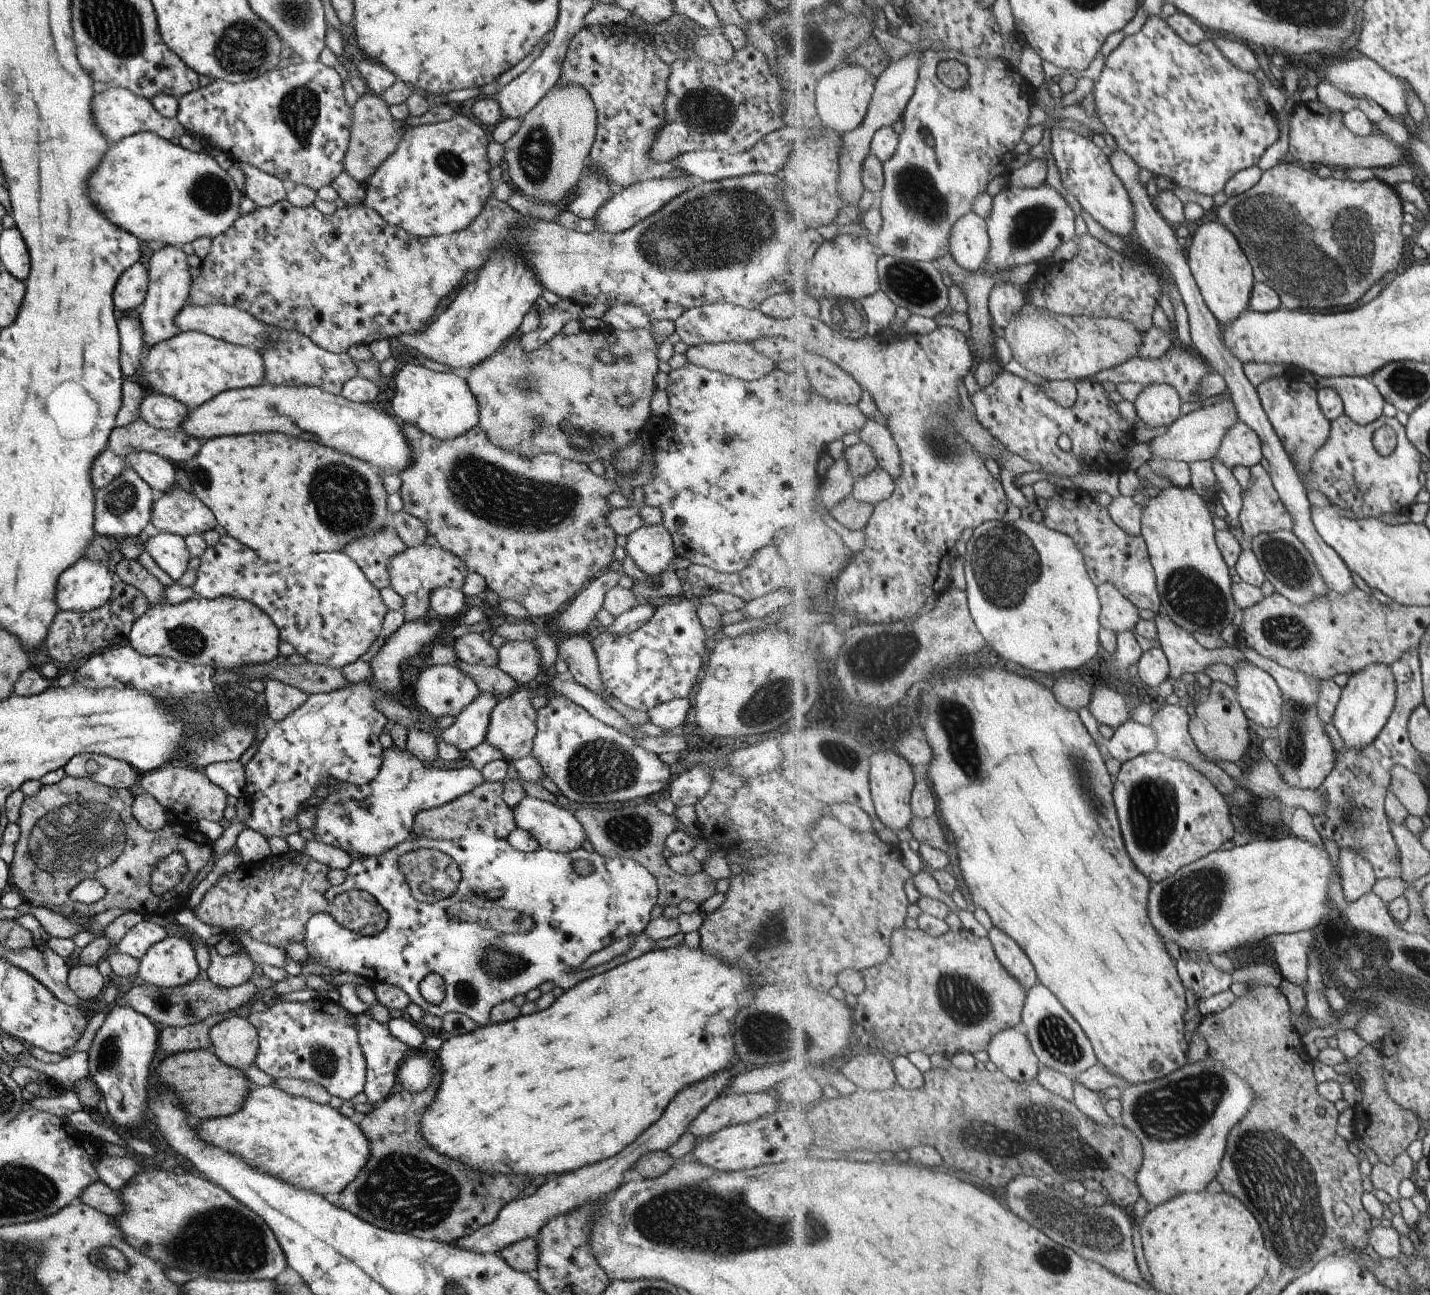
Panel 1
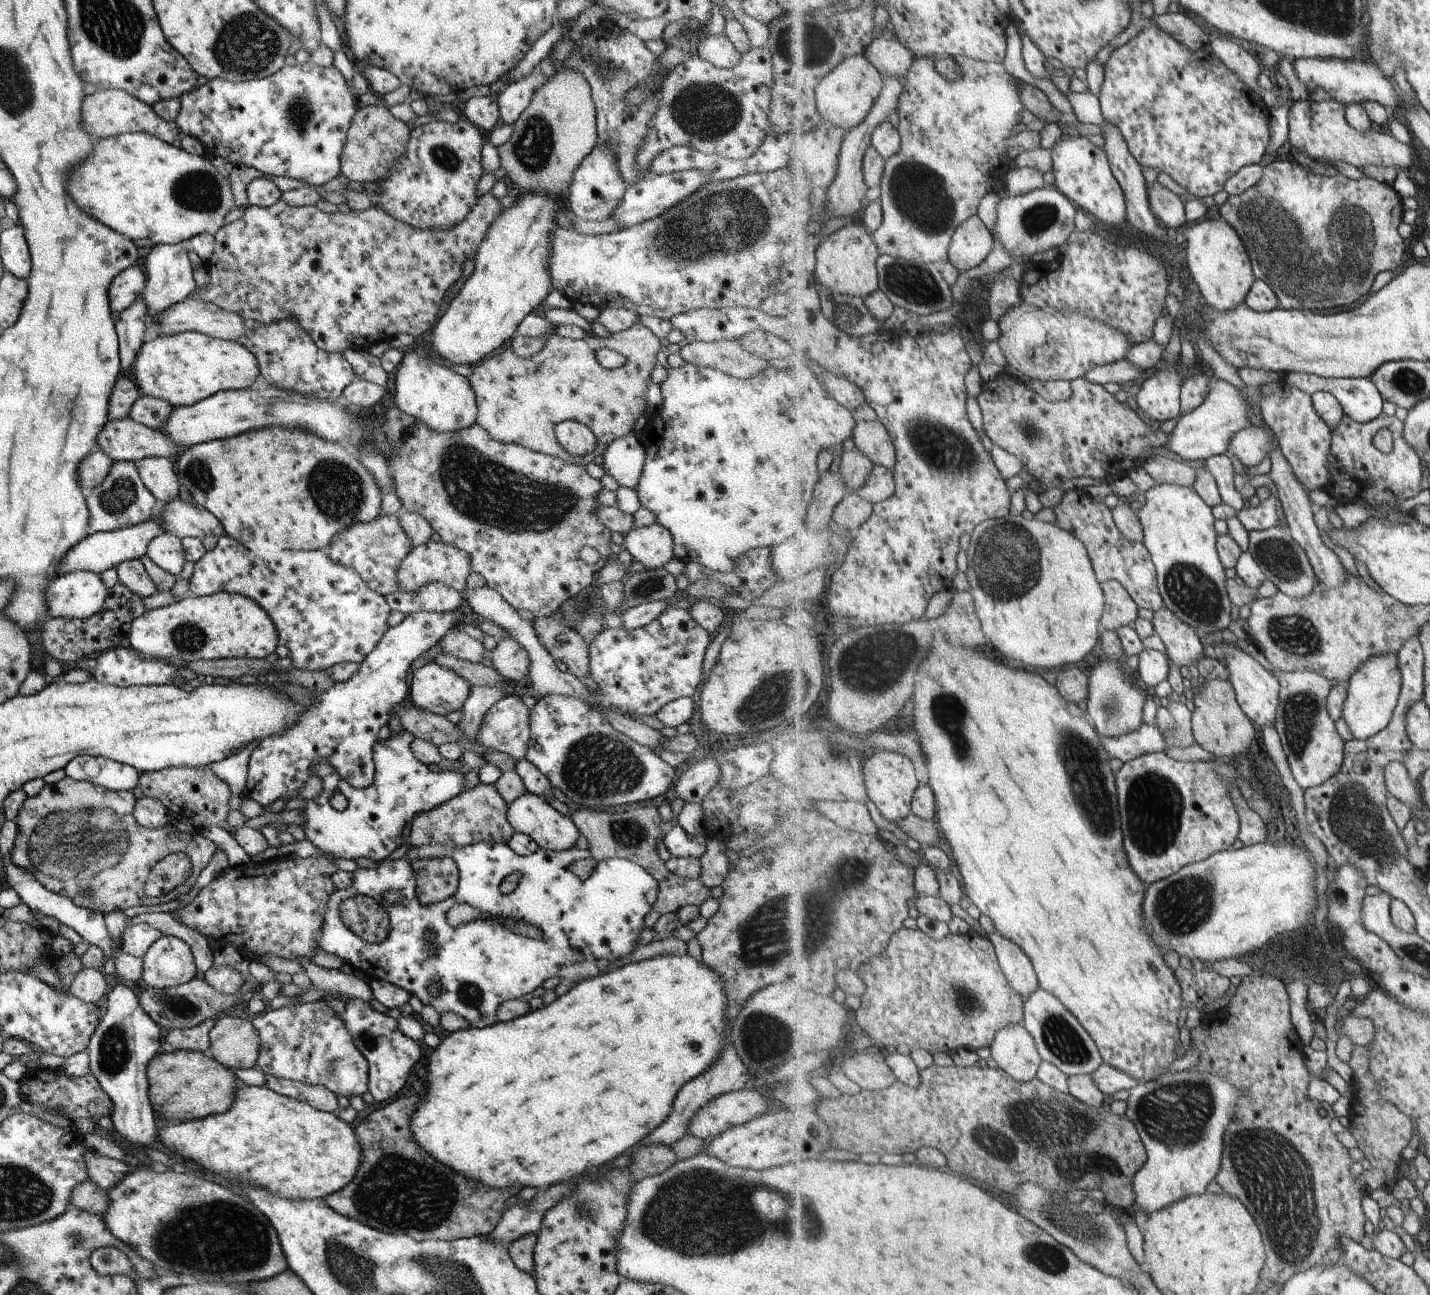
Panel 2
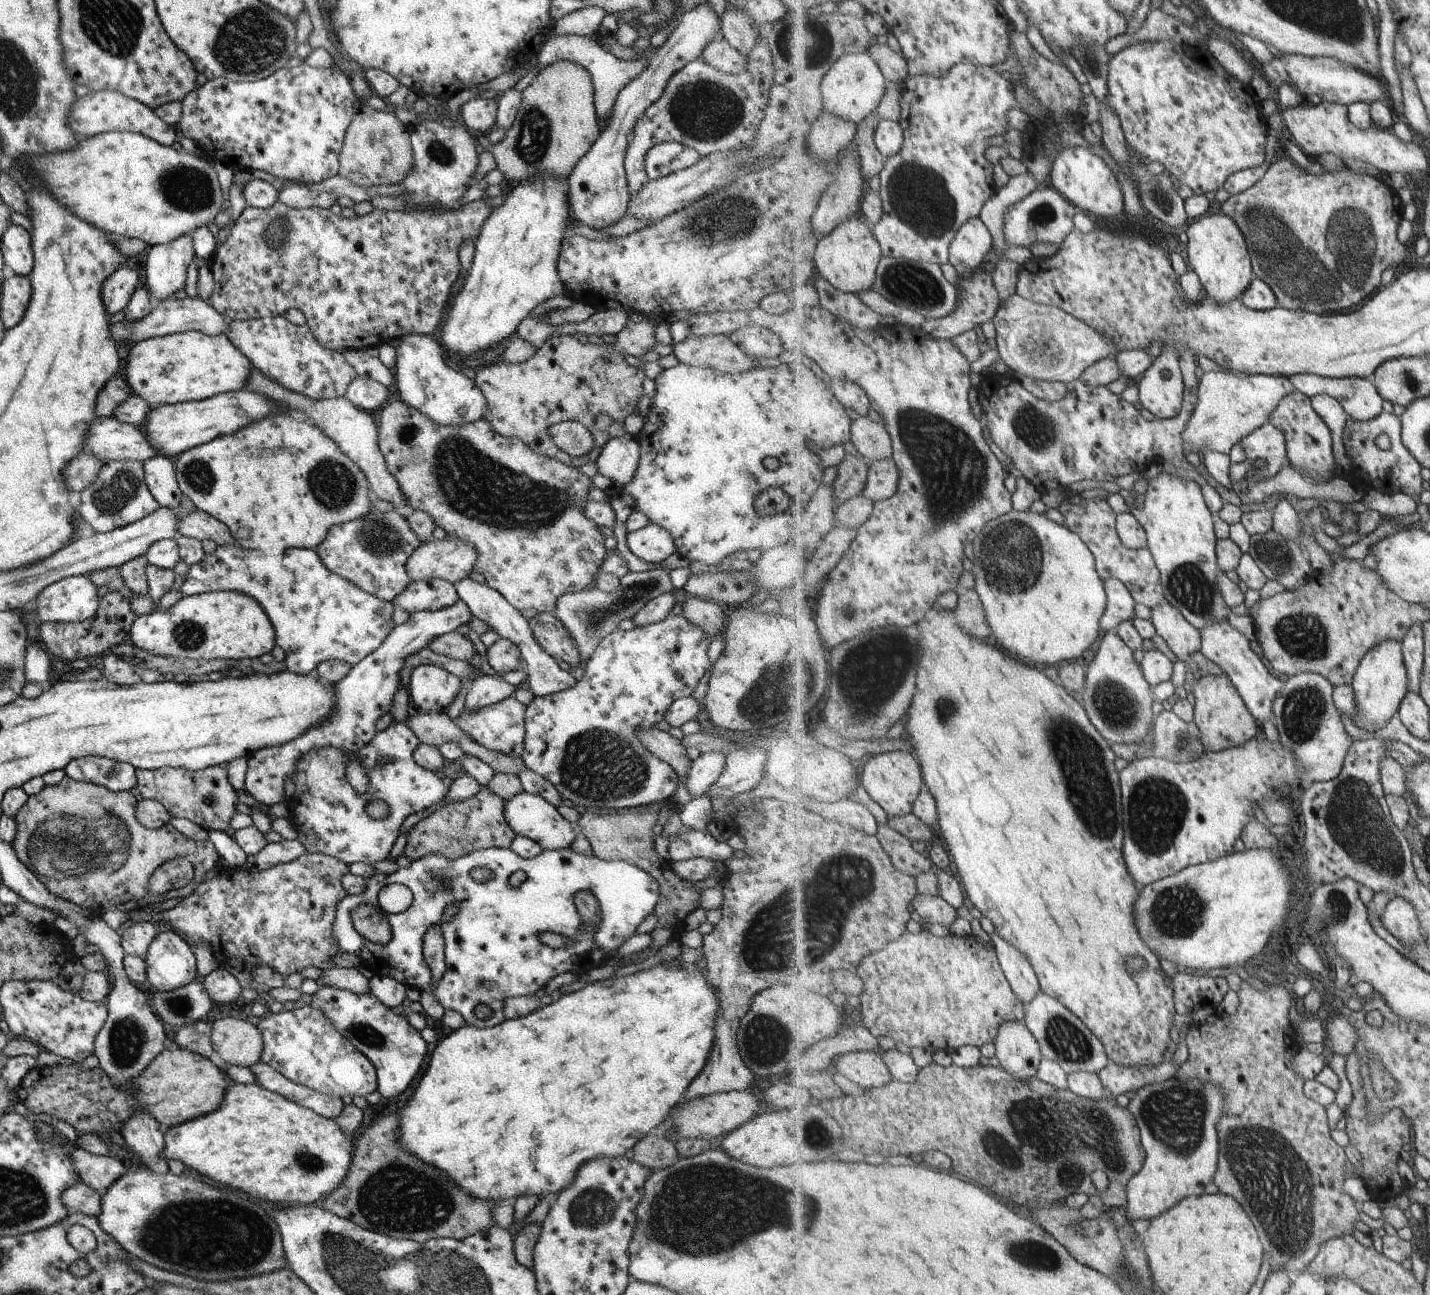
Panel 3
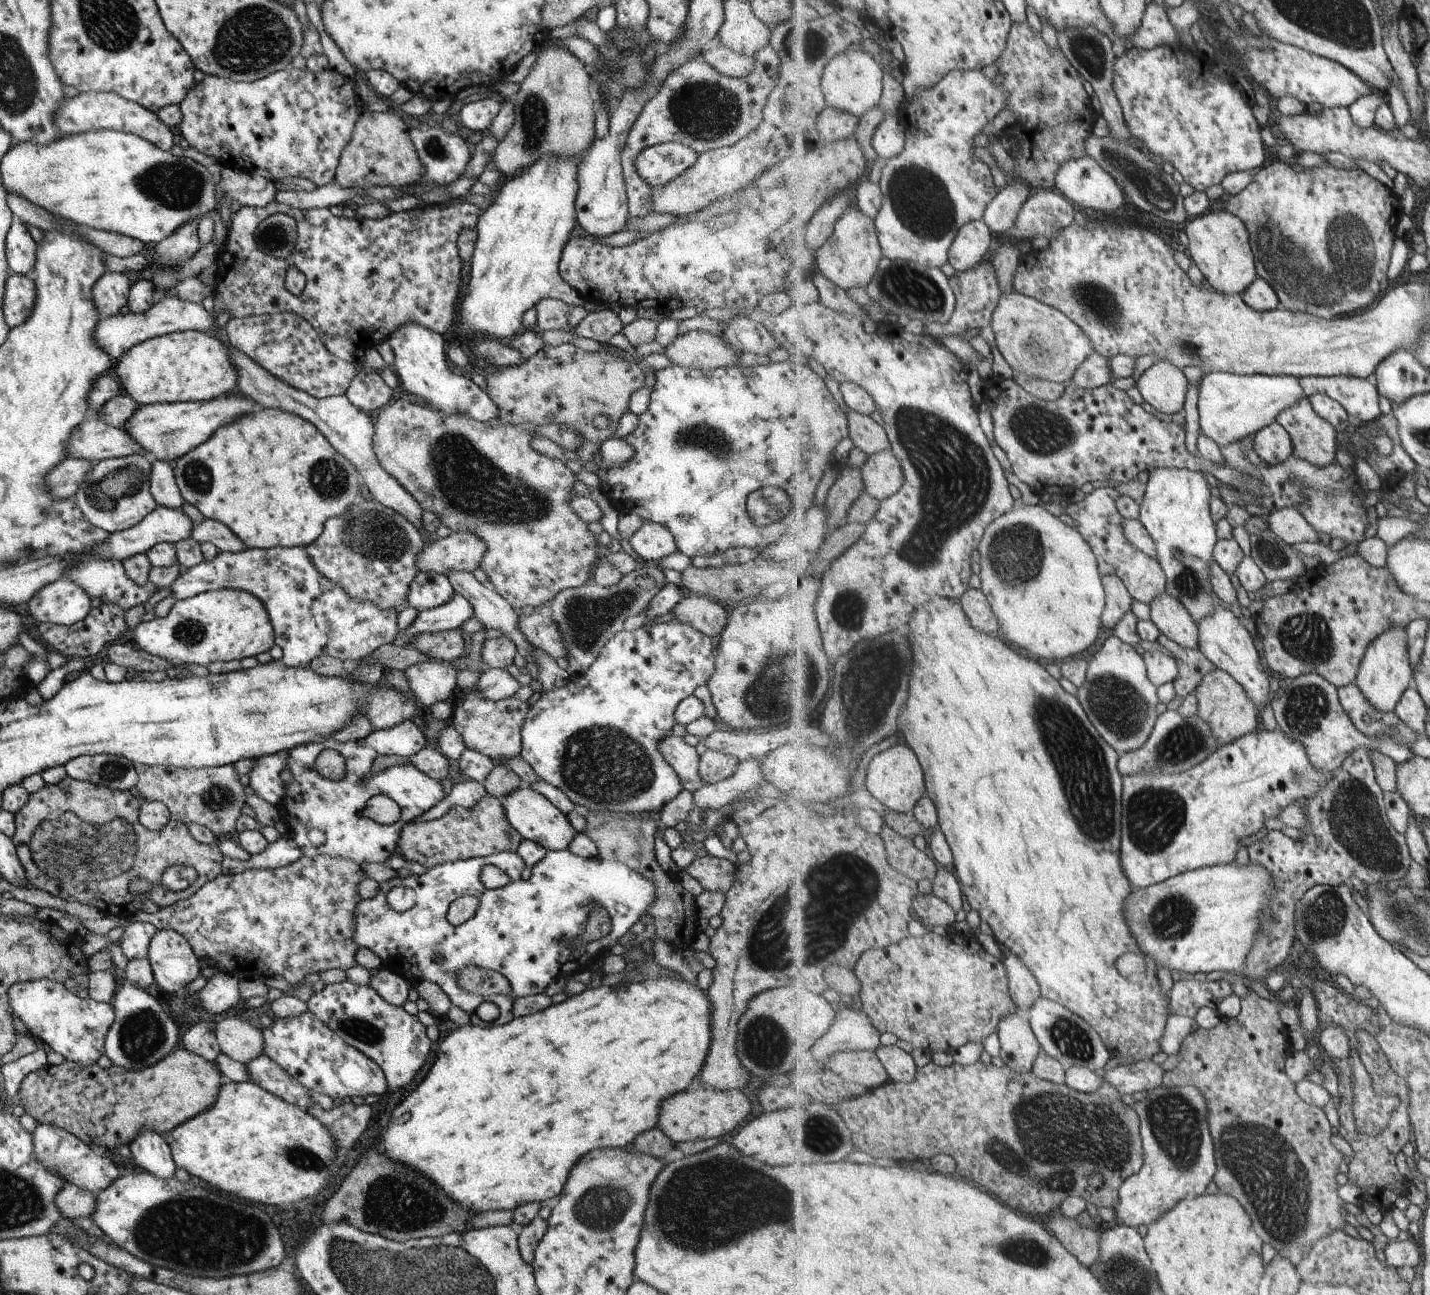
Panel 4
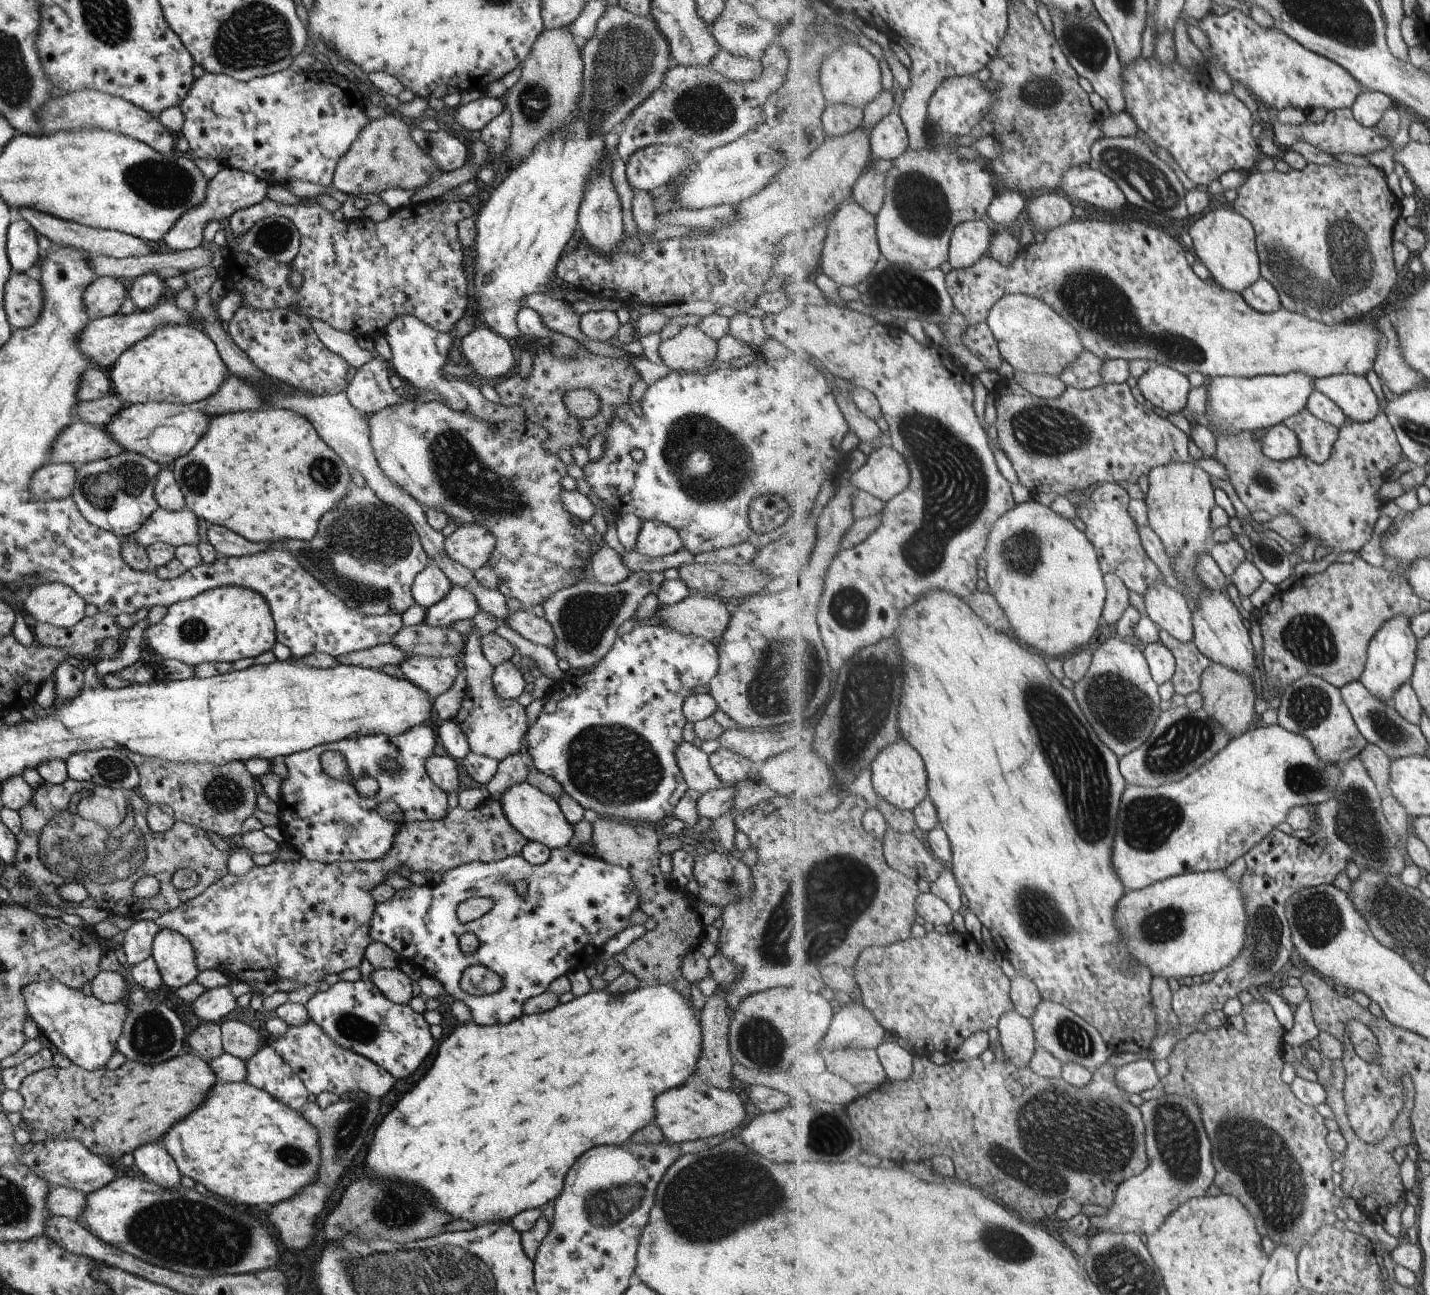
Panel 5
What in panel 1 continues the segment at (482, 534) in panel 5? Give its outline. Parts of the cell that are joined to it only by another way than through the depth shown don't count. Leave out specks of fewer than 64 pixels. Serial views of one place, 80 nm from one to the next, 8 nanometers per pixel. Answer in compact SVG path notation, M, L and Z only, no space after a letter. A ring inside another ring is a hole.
M421 543L416 547L407 547L400 555L395 555L388 564L390 587L402 596L401 608L405 621L417 617L430 616L432 612L428 605L428 594L434 588L449 586L461 590L463 578L468 573L466 566L452 552L443 550L439 545Z

